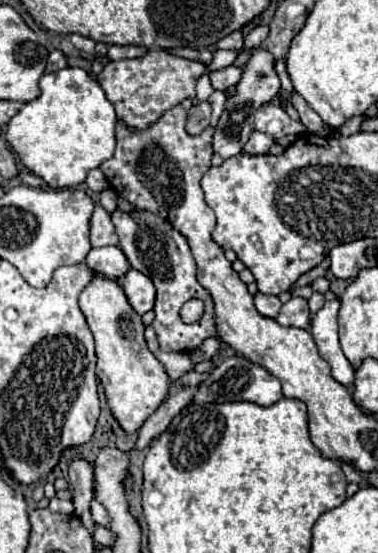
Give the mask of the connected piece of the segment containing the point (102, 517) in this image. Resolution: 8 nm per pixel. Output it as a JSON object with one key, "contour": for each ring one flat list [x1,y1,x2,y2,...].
{"contour":[[92,500,92,502,90,502,90,512,92,512,92,520,94,520,94,522,98,522,98,524,102,524,102,526,108,528,110,518,108,518,108,512,104,510,104,506,102,506,100,502]]}

